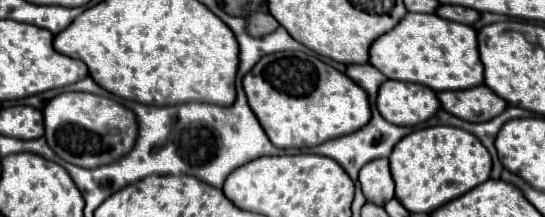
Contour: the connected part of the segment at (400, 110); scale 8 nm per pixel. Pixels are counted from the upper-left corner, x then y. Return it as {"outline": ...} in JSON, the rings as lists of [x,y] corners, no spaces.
{"outline":[[[385,81],[379,87],[377,109],[389,123],[416,127],[437,113],[439,99],[437,93],[425,85]]]}

